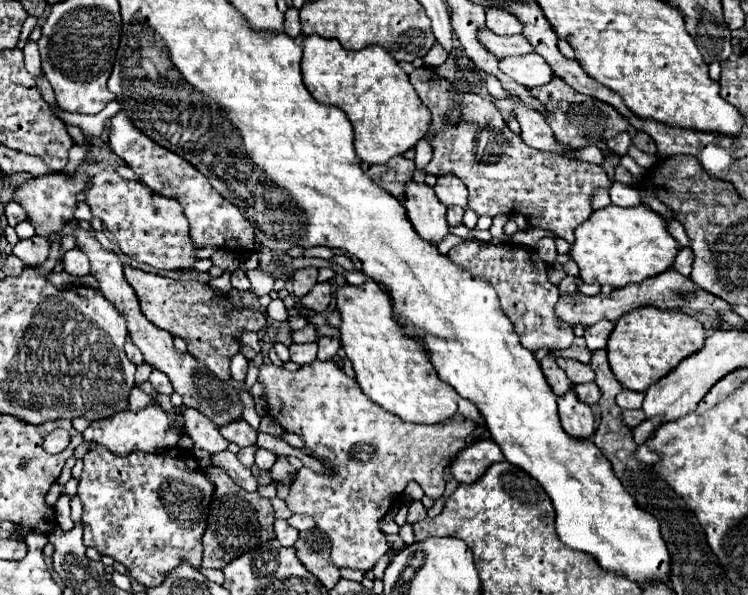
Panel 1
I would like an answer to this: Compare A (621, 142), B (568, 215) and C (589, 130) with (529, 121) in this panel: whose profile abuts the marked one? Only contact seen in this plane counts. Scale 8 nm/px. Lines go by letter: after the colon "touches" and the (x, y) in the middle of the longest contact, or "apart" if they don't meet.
A: apart
B: touches (535, 147)
C: touches (553, 133)

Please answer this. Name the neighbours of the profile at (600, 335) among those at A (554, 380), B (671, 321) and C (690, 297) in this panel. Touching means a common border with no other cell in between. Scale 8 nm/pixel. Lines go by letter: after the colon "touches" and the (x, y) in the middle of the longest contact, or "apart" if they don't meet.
A: apart
B: touches (609, 335)
C: touches (600, 320)

